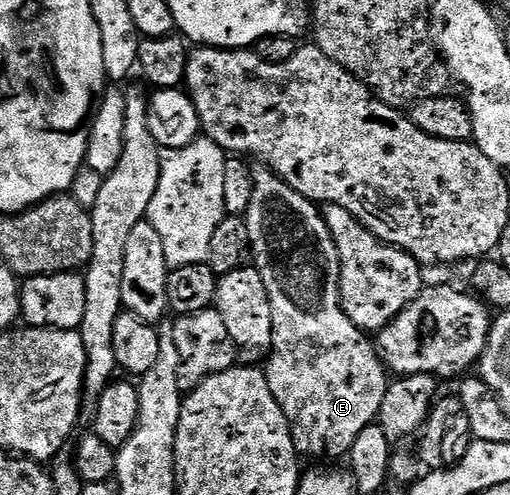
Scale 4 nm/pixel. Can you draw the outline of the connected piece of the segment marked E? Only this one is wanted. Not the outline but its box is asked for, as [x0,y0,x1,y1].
[244,170,388,459]

